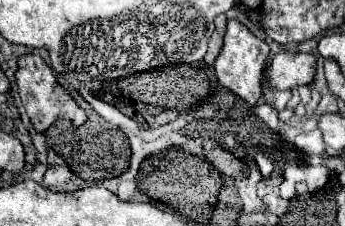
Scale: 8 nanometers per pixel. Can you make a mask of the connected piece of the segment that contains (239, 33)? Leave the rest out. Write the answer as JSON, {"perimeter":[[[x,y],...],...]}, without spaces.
{"perimeter":[[[229,19],[227,21],[227,33],[225,33],[225,43],[223,49],[215,61],[215,73],[217,79],[223,87],[231,89],[235,95],[239,95],[241,99],[245,99],[247,103],[255,105],[259,101],[259,97],[263,95],[263,71],[268,62],[269,46],[263,39],[255,37],[249,27],[245,27],[241,21],[237,19]]]}

